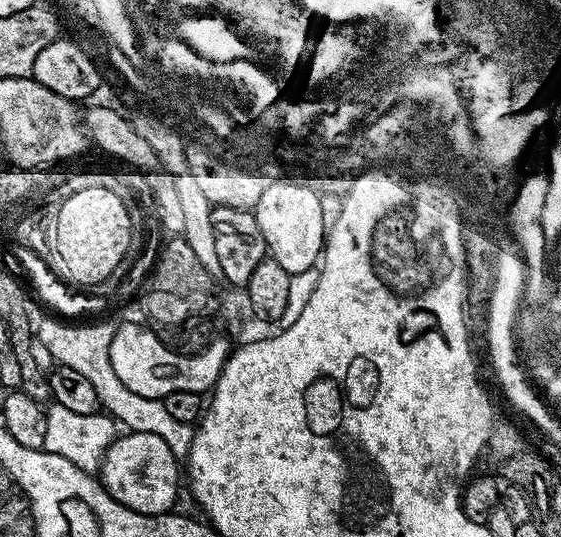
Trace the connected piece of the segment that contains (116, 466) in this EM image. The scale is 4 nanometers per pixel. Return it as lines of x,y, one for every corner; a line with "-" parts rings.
126,431
118,435
101,463
99,479
123,506
148,516
163,516
177,500
178,457
155,434

